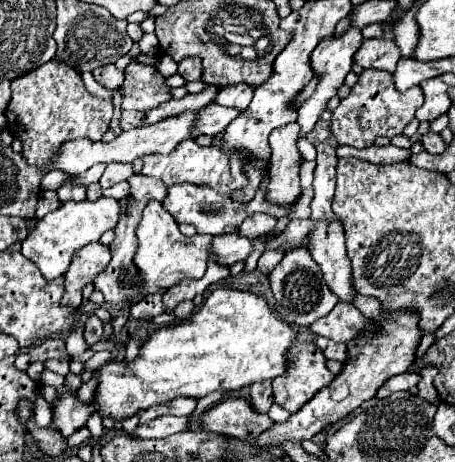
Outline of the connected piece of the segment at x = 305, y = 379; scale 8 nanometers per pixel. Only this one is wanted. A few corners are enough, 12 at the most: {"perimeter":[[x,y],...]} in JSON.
{"perimeter":[[295,345],[273,379],[275,403],[295,413],[335,375],[317,345]]}

